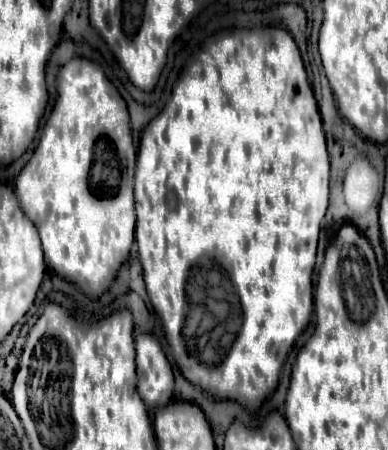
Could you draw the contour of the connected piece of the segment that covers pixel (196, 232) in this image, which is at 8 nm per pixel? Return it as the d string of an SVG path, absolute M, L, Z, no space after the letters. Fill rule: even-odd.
M259 27L259 29L241 29L241 31L229 31L225 35L217 35L203 53L197 55L183 73L183 77L177 81L171 105L165 105L165 109L145 127L141 145L139 145L139 157L137 157L137 169L135 169L135 209L137 209L137 229L135 229L135 241L137 241L137 253L139 261L143 265L143 277L147 285L149 301L155 309L155 313L161 317L163 331L167 337L167 343L171 347L171 353L175 357L177 367L181 369L183 377L201 387L207 395L211 395L215 401L235 401L243 405L247 411L259 411L263 401L277 389L281 367L299 337L299 333L307 327L311 311L313 311L313 267L315 267L315 253L317 253L317 239L321 229L321 219L327 209L327 197L329 197L329 155L325 147L325 133L323 123L317 111L317 103L313 97L313 89L307 81L307 73L299 55L299 49L293 41L293 37L283 27ZM169 193L175 193L177 207L169 207L167 197ZM206 261L207 265L218 263L231 279L231 283L237 287L239 303L243 309L243 327L239 331L239 337L235 339L229 355L225 361L217 367L203 367L197 359L191 359L185 351L181 327L184 327L185 309L187 298L185 285L189 278L189 272L193 265Z

